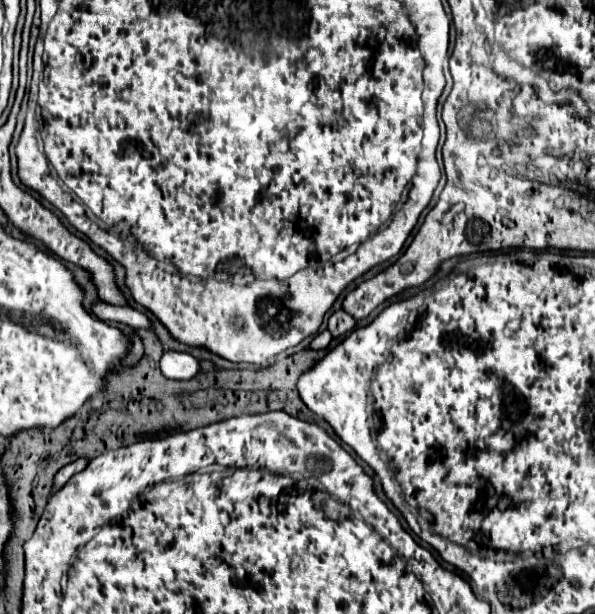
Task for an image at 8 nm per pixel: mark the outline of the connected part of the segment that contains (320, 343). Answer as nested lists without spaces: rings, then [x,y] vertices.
[[[328,330],[318,333],[310,343],[310,348],[313,350],[327,349],[333,340],[332,335]]]

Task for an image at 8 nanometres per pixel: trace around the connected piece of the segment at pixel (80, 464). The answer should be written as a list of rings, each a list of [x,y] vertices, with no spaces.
[[[76,460],[76,462],[72,462],[72,464],[66,464],[58,474],[56,474],[56,486],[54,486],[54,492],[58,490],[58,488],[62,488],[74,474],[78,474],[84,466],[88,464],[88,460]]]

